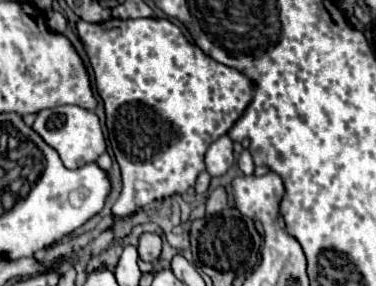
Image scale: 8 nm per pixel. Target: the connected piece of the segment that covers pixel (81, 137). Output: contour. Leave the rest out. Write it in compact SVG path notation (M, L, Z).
M62 105L62 107L54 107L54 109L44 109L38 113L32 129L50 145L58 151L62 163L68 169L78 169L82 165L94 163L104 151L106 151L106 141L102 135L102 127L100 121L96 117L96 113L76 107L76 105Z

